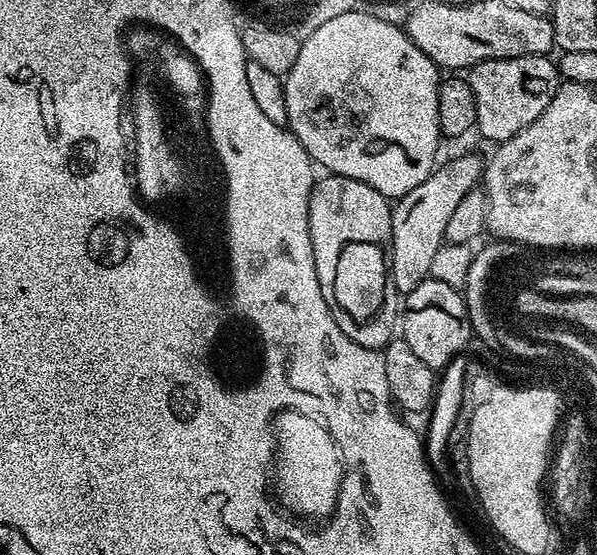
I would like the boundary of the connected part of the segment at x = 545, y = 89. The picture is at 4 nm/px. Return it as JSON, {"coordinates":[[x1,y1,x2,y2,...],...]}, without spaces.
{"coordinates":[[543,54,488,58,472,66,467,81,471,84,471,92,475,92,476,133,481,133,492,144,500,144,543,116,543,108,551,104,559,85,558,63]]}

